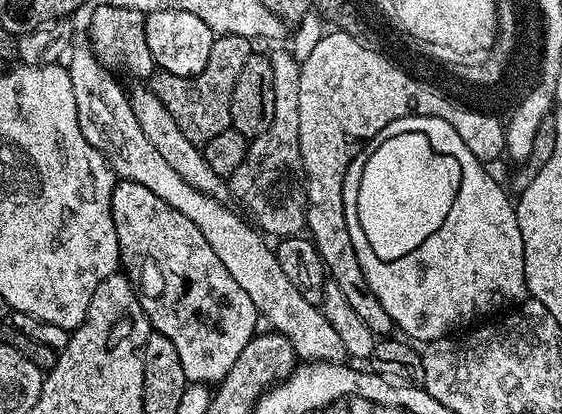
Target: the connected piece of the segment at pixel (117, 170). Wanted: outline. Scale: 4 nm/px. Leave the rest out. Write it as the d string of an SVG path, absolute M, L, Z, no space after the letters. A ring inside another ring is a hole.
M74 46L68 52L67 66L71 89L75 93L75 109L79 113L79 129L83 129L83 137L87 137L89 144L105 156L114 176L151 189L151 193L155 193L155 197L163 197L171 209L179 209L183 217L195 221L199 233L207 237L207 245L215 249L215 257L223 261L223 266L231 277L235 277L239 289L251 297L251 305L255 305L258 315L267 317L273 330L291 341L298 360L346 362L343 341L335 333L331 321L327 321L318 304L307 301L307 297L295 289L291 277L287 277L287 273L283 273L283 265L279 265L276 250L265 244L266 236L244 214L236 215L228 207L228 202L195 189L195 185L189 185L183 177L179 177L179 173L175 173L175 169L171 169L170 163L157 152L155 145L147 141L139 121L135 121L126 88L117 84L113 76L116 74L98 59L93 48Z

